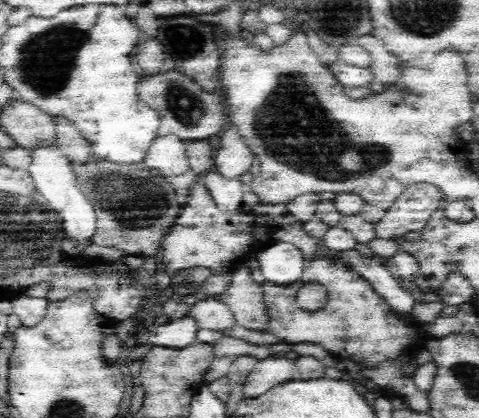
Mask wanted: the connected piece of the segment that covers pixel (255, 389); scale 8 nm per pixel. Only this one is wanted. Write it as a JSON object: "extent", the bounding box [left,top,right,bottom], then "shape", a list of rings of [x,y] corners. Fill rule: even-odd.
{"extent":[245,356,297,400],"shape":[[[271,356],[267,360],[261,360],[255,366],[255,370],[251,370],[247,374],[245,400],[257,398],[257,396],[269,392],[271,388],[277,388],[277,386],[289,382],[293,378],[293,374],[297,374],[297,366],[291,360],[293,360],[293,356],[291,358]]]}

